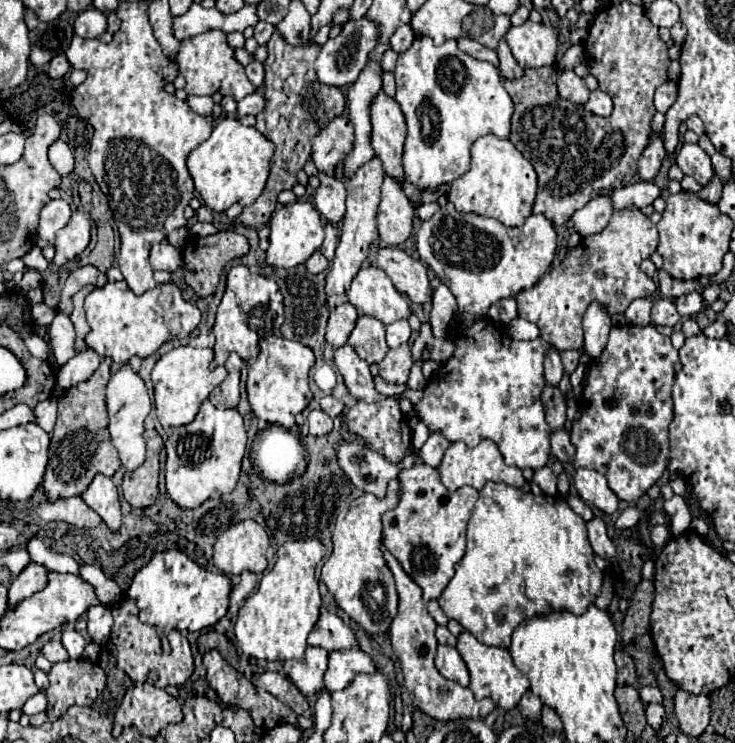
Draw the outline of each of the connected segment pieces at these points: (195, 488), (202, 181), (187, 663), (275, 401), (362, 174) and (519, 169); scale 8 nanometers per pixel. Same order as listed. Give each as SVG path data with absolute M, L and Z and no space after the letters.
M204 401L196 419L178 427L166 439L166 489L174 503L182 509L194 509L210 497L230 493L240 477L240 465L246 451L246 429L236 409L220 411L210 401Z
M224 117L216 123L210 139L198 145L188 157L188 171L194 179L196 195L214 211L226 211L232 203L252 205L264 191L274 145L256 127L246 127L238 119Z
M118 601L116 605L112 605L112 615L114 615L112 641L114 641L116 649L118 649L118 667L134 683L144 683L146 681L146 675L150 671L155 671L158 674L158 688L180 686L192 675L192 669L194 669L192 653L188 651L188 641L178 631L172 631L168 635L168 641L172 645L172 651L169 654L164 654L156 629L152 625L146 625L146 623L142 623L138 619L138 607L136 607L134 601Z
M264 337L260 341L260 353L252 367L248 367L248 401L258 419L266 423L278 423L282 427L294 427L294 417L310 403L312 391L308 387L308 371L314 365L314 353L298 341L284 337Z
M372 157L368 163L364 163L354 177L346 179L346 215L342 221L342 233L340 233L340 243L336 249L336 257L330 265L328 277L326 277L326 295L328 295L328 303L330 307L336 307L340 303L346 303L346 289L350 287L354 275L360 271L362 261L368 257L368 251L378 245L378 229L376 229L376 211L378 211L378 203L380 203L380 185L382 185L382 177L384 177L384 169L382 169L382 161L378 157Z
M484 135L474 141L470 171L452 183L448 201L452 201L462 213L478 213L494 217L506 227L520 227L526 217L532 215L536 187L536 171L516 147L508 139Z

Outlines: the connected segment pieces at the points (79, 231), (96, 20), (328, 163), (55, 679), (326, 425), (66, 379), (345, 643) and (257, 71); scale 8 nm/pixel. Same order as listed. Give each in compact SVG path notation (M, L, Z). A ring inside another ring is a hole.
M76 211L70 219L70 223L60 229L60 233L56 235L56 255L54 255L54 265L62 267L64 263L72 261L76 255L80 255L90 241L90 219L86 213Z
M94 7L82 11L74 21L74 31L86 39L98 39L106 31L106 15Z
M346 115L332 119L314 139L312 139L312 161L320 173L342 179L340 165L344 157L354 147L354 127Z
M68 659L68 661L62 661L62 663L54 663L52 669L50 669L50 673L48 673L48 677L50 677L50 687L46 691L46 695L48 695L48 707L46 707L44 713L38 713L38 715L30 717L32 725L42 725L46 721L54 721L62 713L66 713L72 705L92 705L94 699L106 687L106 675L104 675L104 671L96 663L82 661L82 659Z
M320 409L312 411L308 421L310 421L310 433L314 433L314 435L328 435L332 431L332 419L326 413L322 413Z
M86 349L84 353L76 353L72 359L68 359L60 371L58 371L58 385L62 389L68 389L72 385L78 385L92 377L92 373L100 365L100 355L94 349Z
M322 609L314 631L308 635L308 645L316 645L326 651L344 651L356 645L356 637L338 615Z
M252 61L250 65L246 65L246 75L256 89L264 87L264 65L260 61Z

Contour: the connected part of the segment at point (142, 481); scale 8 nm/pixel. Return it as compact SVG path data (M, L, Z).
M152 427L146 433L154 433L146 439L146 461L122 479L124 499L138 509L150 507L158 497L158 453L162 449L162 437Z

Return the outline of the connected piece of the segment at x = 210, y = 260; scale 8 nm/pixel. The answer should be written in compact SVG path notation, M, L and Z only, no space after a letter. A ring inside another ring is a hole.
M220 231L208 237L196 239L194 247L184 247L186 283L200 297L218 289L220 273L232 259L248 253L248 239L236 231ZM194 253L194 259L192 259Z

